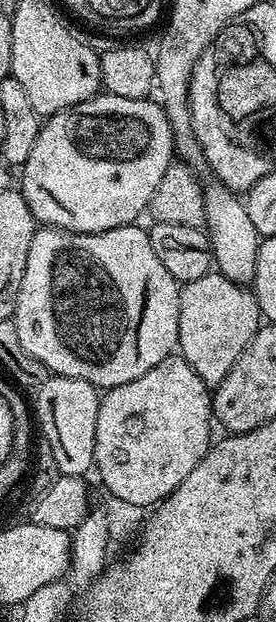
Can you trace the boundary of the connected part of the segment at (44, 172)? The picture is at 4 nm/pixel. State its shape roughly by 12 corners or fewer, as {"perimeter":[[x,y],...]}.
{"perimeter":[[158,101],[50,115],[21,167],[36,223],[132,225],[175,137]]}

